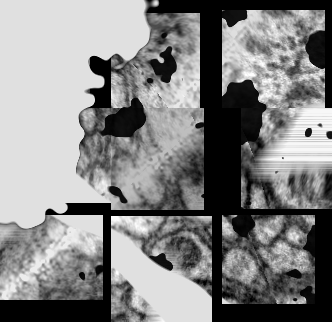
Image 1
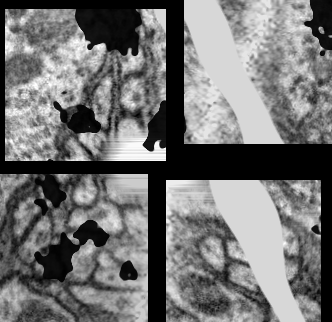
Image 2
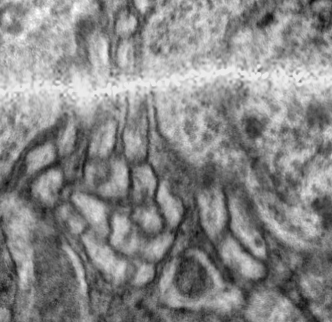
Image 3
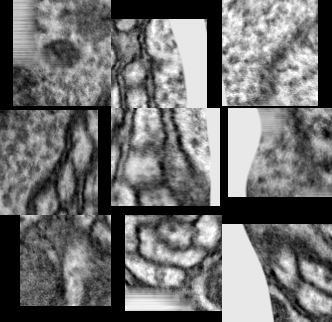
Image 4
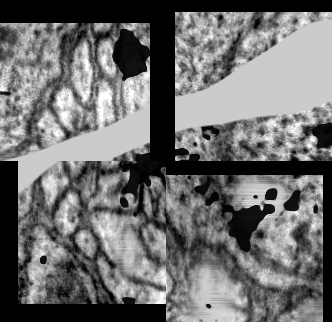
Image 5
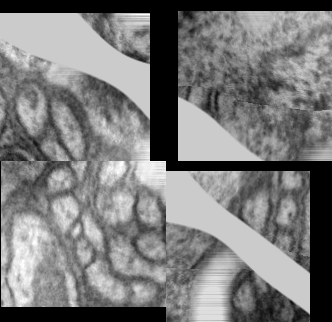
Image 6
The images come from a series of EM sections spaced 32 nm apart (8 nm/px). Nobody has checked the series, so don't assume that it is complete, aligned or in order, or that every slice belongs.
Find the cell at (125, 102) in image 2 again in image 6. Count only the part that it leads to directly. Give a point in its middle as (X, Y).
(286, 213)

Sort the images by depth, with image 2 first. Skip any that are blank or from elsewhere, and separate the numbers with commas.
2, 4, 5, 3, 1, 6

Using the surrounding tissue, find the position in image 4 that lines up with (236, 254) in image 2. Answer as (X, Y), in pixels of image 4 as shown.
(310, 279)

